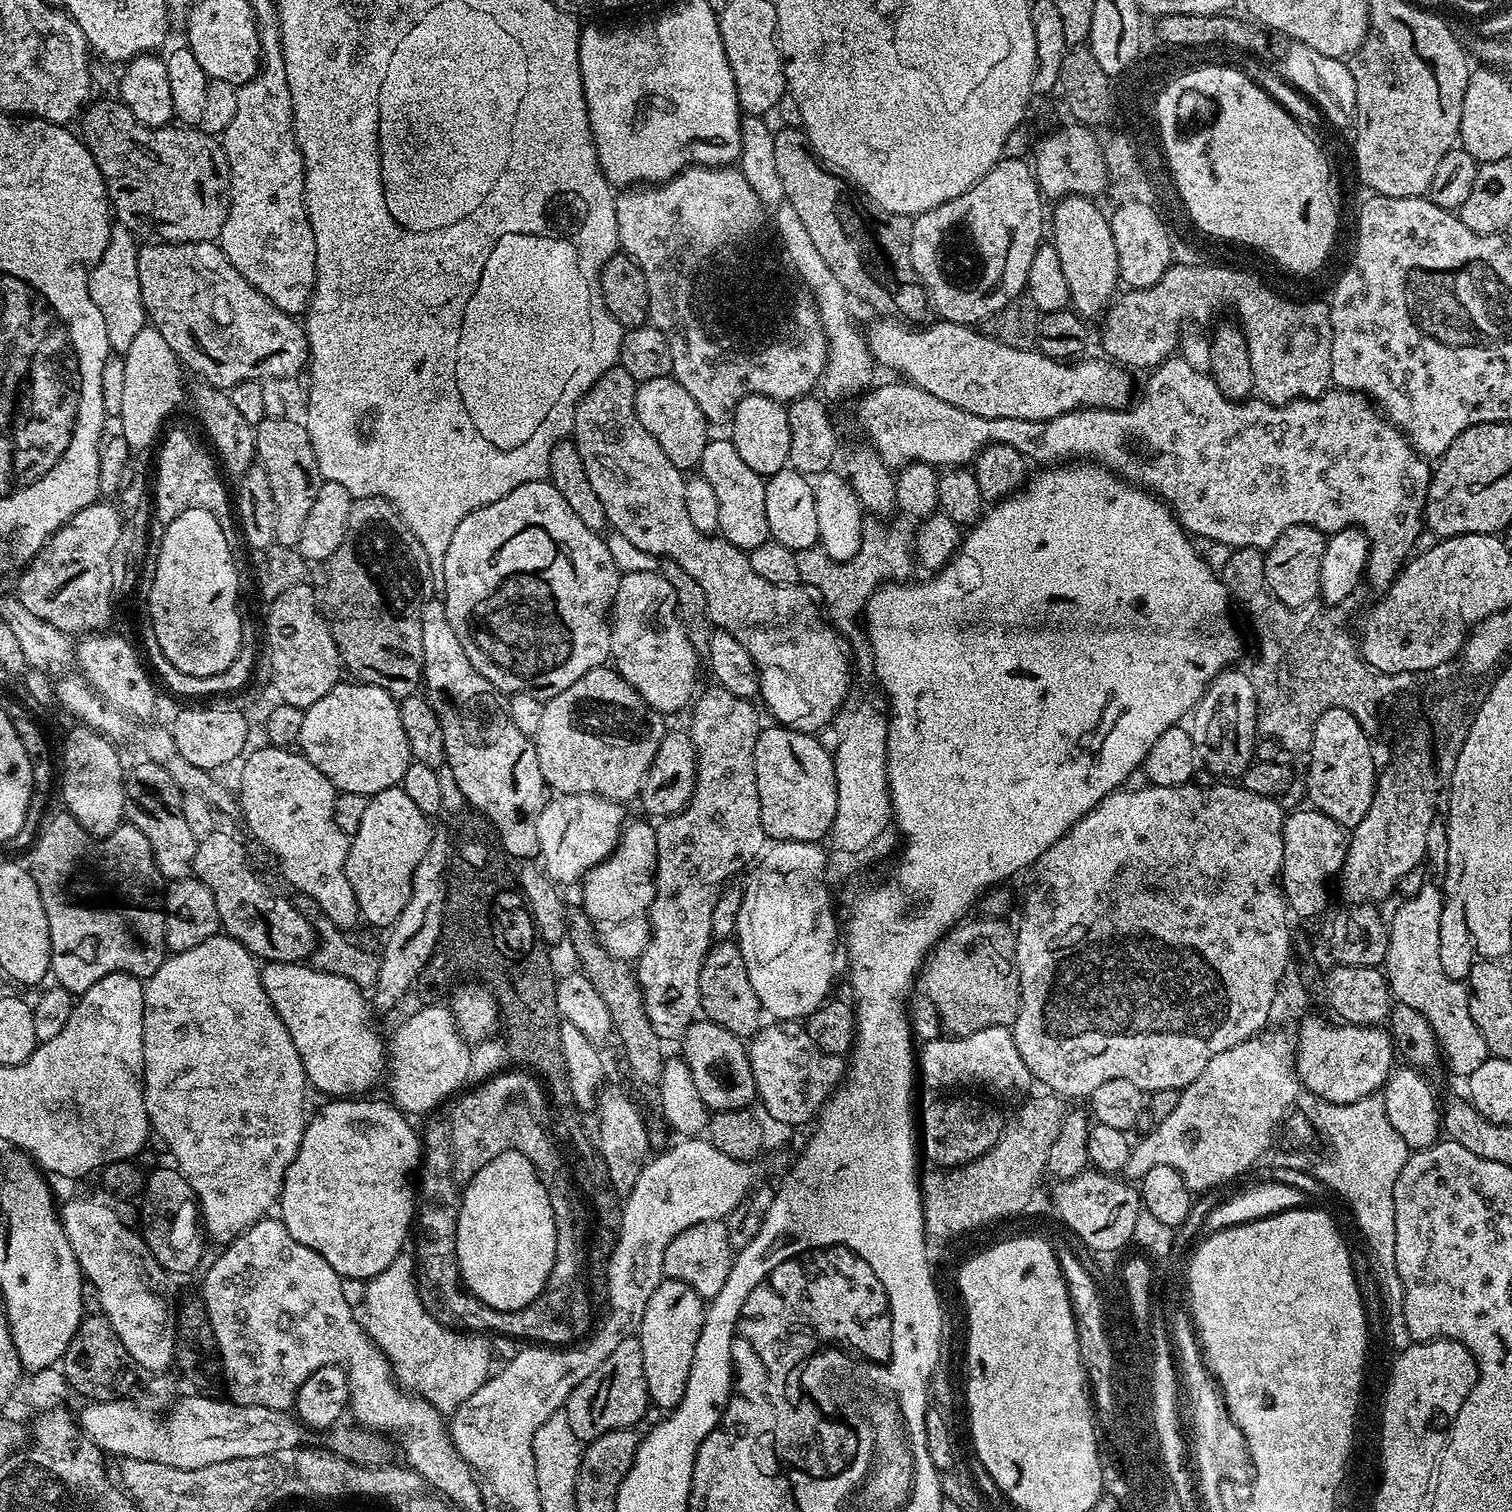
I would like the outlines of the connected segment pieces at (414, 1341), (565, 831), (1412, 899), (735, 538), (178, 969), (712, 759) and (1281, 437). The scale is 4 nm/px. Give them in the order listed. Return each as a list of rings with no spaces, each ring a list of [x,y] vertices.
[[[405,1250],[386,1266],[377,1276],[373,1276],[366,1283],[363,1311],[368,1311],[368,1317],[363,1317],[362,1323],[369,1338],[386,1354],[392,1364],[392,1375],[401,1388],[421,1396],[428,1404],[432,1404],[442,1414],[451,1414],[474,1394],[474,1390],[481,1388],[487,1382],[493,1371],[492,1348],[488,1345],[489,1337],[484,1334],[461,1334],[443,1328],[434,1317],[428,1313],[420,1292],[416,1289],[418,1280],[418,1265],[411,1251]]]
[[[553,795],[538,818],[538,852],[544,855],[542,867],[549,878],[560,886],[583,881],[594,866],[611,856],[626,827],[624,808],[623,803],[601,796]]]
[[[1425,882],[1418,894],[1401,899],[1397,906],[1396,913],[1388,924],[1388,953],[1382,965],[1383,971],[1388,977],[1388,987],[1397,1001],[1410,1006],[1418,1014],[1426,1018],[1426,1022],[1433,1028],[1439,1044],[1439,1051],[1442,1053],[1442,1060],[1448,1063],[1448,1068],[1454,1075],[1466,1078],[1482,1066],[1490,1058],[1486,1038],[1474,1026],[1474,1018],[1470,1018],[1470,1006],[1468,1005],[1468,990],[1461,981],[1450,978],[1446,970],[1442,970],[1442,958],[1440,957],[1440,919],[1444,909],[1444,897],[1441,889],[1432,885],[1432,882]]]
[[[709,439],[706,450],[702,450],[698,472],[706,478],[706,482],[710,482],[710,486],[714,486],[714,495],[718,497],[719,535],[747,553],[770,539],[766,522],[765,477],[750,470],[750,466],[742,462],[742,457],[738,450],[734,450],[731,439]]]
[[[223,934],[211,936],[206,938],[206,942],[198,942],[198,946],[190,950],[171,953],[162,962],[162,966],[158,966],[155,974],[148,977],[144,984],[144,1105],[148,1122],[151,1131],[166,1138],[171,1159],[176,1159],[175,1167],[183,1174],[190,1190],[194,1190],[196,1195],[203,1231],[209,1237],[212,1235],[220,1246],[231,1244],[251,1224],[265,1219],[271,1213],[268,1211],[277,1207],[280,1191],[284,1188],[284,1175],[290,1162],[294,1162],[298,1154],[298,1146],[302,1146],[304,1127],[310,1119],[310,1112],[304,1109],[308,1092],[310,1093],[310,1085],[308,1075],[304,1073],[302,1058],[282,1018],[278,1018],[270,998],[266,998],[262,968],[257,957],[248,952],[242,942]]]
[[[712,686],[709,692],[702,692],[695,697],[691,709],[690,735],[696,751],[694,794],[678,814],[661,819],[655,825],[656,897],[646,913],[650,939],[634,964],[636,980],[640,984],[646,1006],[646,1018],[650,1018],[654,1034],[658,1034],[665,1042],[679,1041],[700,1012],[700,967],[704,955],[714,943],[712,915],[721,892],[735,872],[742,871],[744,867],[747,869],[766,848],[758,802],[758,782],[754,774],[754,746],[762,731],[755,703],[746,698],[738,698],[738,694],[730,694],[730,690],[719,686]]]
[[[1169,358],[1164,363],[1157,364],[1155,368],[1151,369],[1149,376],[1152,377],[1145,382],[1144,393],[1141,394],[1140,400],[1139,396],[1133,399],[1127,408],[1075,408],[1073,412],[1063,412],[1058,418],[1050,418],[1049,420],[1019,420],[1018,418],[994,418],[991,420],[970,414],[958,406],[950,406],[950,402],[942,402],[942,398],[934,398],[934,394],[930,394],[926,389],[911,382],[877,383],[855,401],[855,404],[857,403],[856,420],[860,423],[861,430],[868,435],[867,443],[875,448],[876,453],[882,458],[882,462],[892,470],[905,468],[907,464],[913,462],[933,466],[968,466],[975,461],[977,452],[988,444],[1014,446],[1014,450],[1021,452],[1029,461],[1035,462],[1037,460],[1040,466],[1056,466],[1061,462],[1087,458],[1089,461],[1109,468],[1110,471],[1115,472],[1128,483],[1143,488],[1144,491],[1152,493],[1153,496],[1159,496],[1171,508],[1185,532],[1193,537],[1205,536],[1206,539],[1213,540],[1216,544],[1228,544],[1229,549],[1259,548],[1266,550],[1276,540],[1277,531],[1289,528],[1292,524],[1314,526],[1325,534],[1341,532],[1344,528],[1358,527],[1368,536],[1367,583],[1372,583],[1377,590],[1383,590],[1392,585],[1396,575],[1400,573],[1400,569],[1413,555],[1414,549],[1412,547],[1415,546],[1416,539],[1420,536],[1420,528],[1422,532],[1425,527],[1424,507],[1428,497],[1428,487],[1432,481],[1433,469],[1430,467],[1429,461],[1412,447],[1407,436],[1395,424],[1391,424],[1387,418],[1381,415],[1363,392],[1329,390],[1323,392],[1317,400],[1292,400],[1289,404],[1269,404],[1268,401],[1259,398],[1249,398],[1242,401],[1228,400],[1222,394],[1222,390],[1218,390],[1218,386],[1209,373],[1194,370],[1194,366],[1190,366],[1185,360],[1179,358]]]

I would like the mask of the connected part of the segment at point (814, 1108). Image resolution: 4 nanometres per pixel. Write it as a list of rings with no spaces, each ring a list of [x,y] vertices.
[[[772,1022],[769,1028],[768,1025],[761,1027],[751,1037],[747,1050],[759,1103],[764,1103],[765,1110],[780,1126],[815,1121],[825,1099],[832,1095],[846,1075],[845,1057],[823,1052],[796,1022],[787,1027],[777,1022]]]

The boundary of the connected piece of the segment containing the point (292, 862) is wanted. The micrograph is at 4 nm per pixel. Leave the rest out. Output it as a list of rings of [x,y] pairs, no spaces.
[[[253,747],[247,753],[248,761],[247,756],[243,761],[238,789],[239,815],[244,815],[249,834],[266,851],[276,855],[285,882],[293,884],[297,893],[316,899],[339,929],[348,930],[355,920],[361,919],[361,914],[344,869],[350,837],[342,834],[338,822],[334,822],[336,788],[303,752],[291,747],[263,747]]]

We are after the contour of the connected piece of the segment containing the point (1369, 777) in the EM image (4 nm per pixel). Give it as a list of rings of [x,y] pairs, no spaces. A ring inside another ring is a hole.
[[[1326,710],[1314,726],[1308,759],[1308,800],[1313,809],[1338,822],[1345,830],[1353,830],[1365,818],[1374,801],[1378,767],[1372,753],[1369,733],[1362,730],[1358,718],[1350,710]]]

